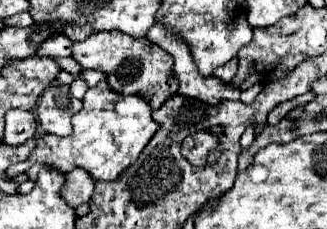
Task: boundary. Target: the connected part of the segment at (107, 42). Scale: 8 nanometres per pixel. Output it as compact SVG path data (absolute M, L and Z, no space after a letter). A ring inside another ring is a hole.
M98 31L84 41L74 41L72 57L84 69L104 71L108 75L110 87L118 89L118 93L142 93L146 99L150 99L150 105L154 105L154 109L158 109L162 101L178 91L178 83L172 75L174 61L170 53L146 37L134 39L118 31Z

